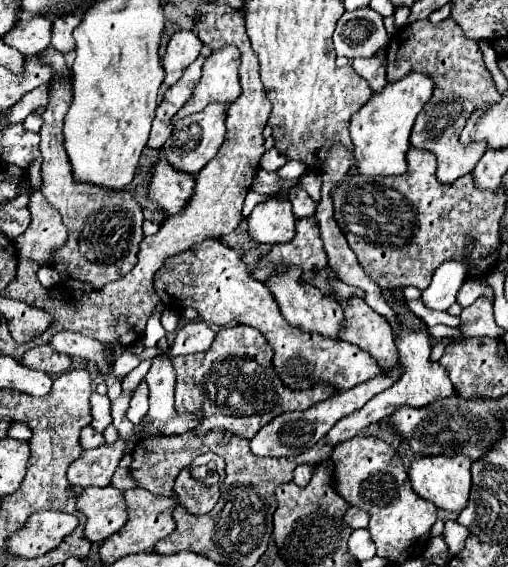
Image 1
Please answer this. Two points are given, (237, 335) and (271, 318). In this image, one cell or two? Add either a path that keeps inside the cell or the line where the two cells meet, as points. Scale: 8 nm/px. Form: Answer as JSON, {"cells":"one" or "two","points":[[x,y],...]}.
{"cells":"two","points":[[216,328],[236,324],[257,328],[268,339],[268,344],[272,347],[273,367],[278,378],[292,390],[304,391],[309,389]]}

